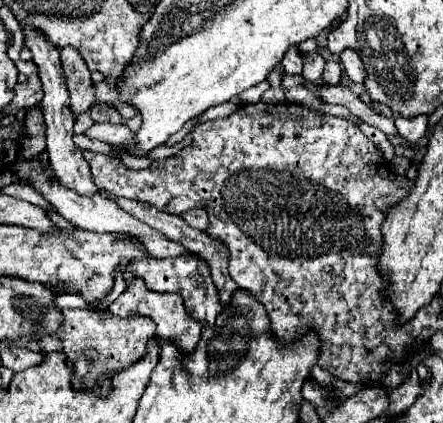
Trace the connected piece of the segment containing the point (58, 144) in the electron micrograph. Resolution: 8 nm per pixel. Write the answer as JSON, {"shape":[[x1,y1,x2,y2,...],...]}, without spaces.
{"shape":[[26,30,24,32,24,44,32,50,32,60,38,66,38,76,42,80,42,90,44,90,44,98,42,98,42,112,46,118,46,152,50,156,50,166,54,170,54,176,58,178,58,182,70,190,74,190,80,196,96,196,98,188,92,182,92,174,90,174,90,166,82,156,82,150,74,146,72,142,72,126,74,126,74,118,72,118,72,110,70,110,70,96,66,90,66,78,62,72,62,64,60,64,60,54,58,50,50,44,44,42,40,38,40,34,36,34,36,30]]}

